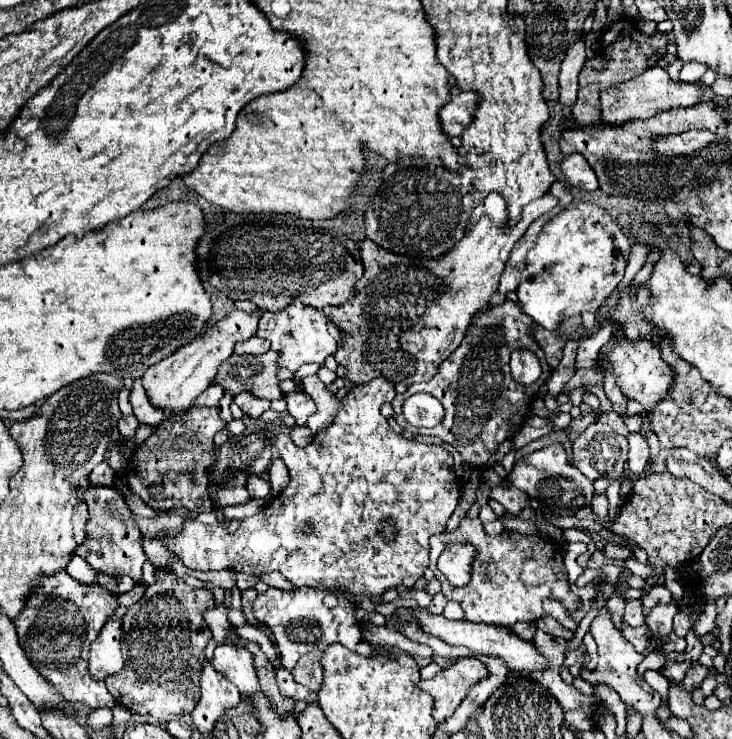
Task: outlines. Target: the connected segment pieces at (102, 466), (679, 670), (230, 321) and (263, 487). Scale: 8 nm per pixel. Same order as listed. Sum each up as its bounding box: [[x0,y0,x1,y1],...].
[[89,461,115,487],[663,661,691,683],[143,309,261,413],[246,475,269,497]]

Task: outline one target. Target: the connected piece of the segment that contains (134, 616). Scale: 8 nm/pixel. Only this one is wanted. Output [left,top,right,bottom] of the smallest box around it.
[104,569,215,721]

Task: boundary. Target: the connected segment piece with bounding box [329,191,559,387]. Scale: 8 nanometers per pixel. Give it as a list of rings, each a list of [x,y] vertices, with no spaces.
[[[493,191],[473,209],[465,237],[439,259],[397,255],[371,241],[363,241],[361,261],[365,273],[359,279],[359,295],[329,315],[337,327],[347,331],[347,343],[335,353],[335,361],[347,367],[347,381],[363,385],[375,377],[387,377],[393,383],[405,383],[409,387],[431,379],[437,363],[459,347],[473,315],[497,291],[513,245],[537,217],[557,205],[559,199],[547,191],[523,209],[515,227],[509,227],[507,203]]]

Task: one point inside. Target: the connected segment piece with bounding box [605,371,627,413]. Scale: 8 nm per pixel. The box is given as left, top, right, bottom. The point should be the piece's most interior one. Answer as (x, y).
(611, 389)

